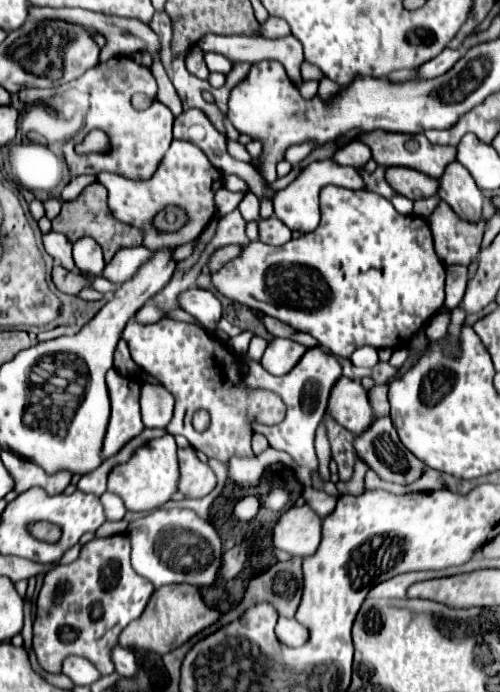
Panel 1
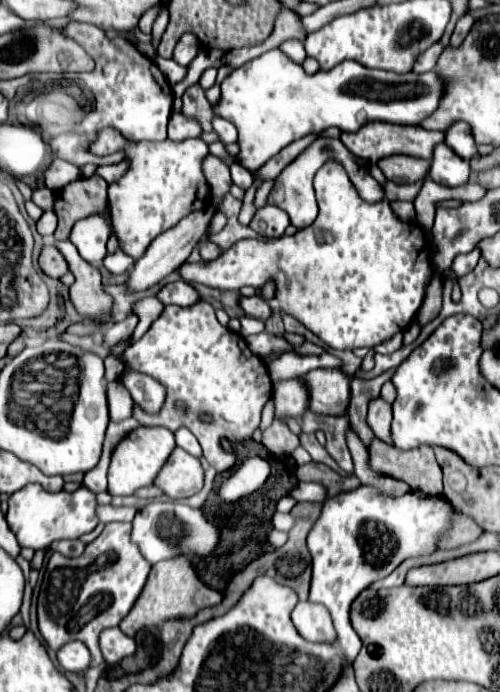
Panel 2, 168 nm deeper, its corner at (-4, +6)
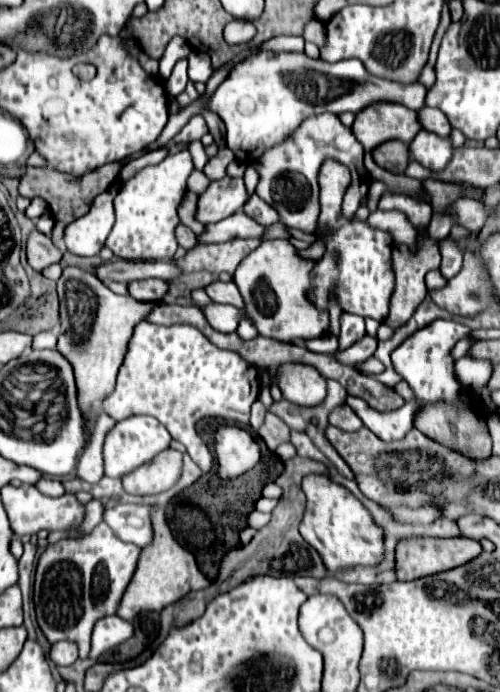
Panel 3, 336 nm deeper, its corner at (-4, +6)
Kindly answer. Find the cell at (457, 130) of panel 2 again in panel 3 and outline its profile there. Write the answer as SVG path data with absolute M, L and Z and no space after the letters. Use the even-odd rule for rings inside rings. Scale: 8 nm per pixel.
M424 106L424 108L418 112L418 116L420 116L420 122L422 122L424 130L434 132L434 134L438 134L438 136L442 136L442 138L448 138L448 136L450 136L450 132L452 132L450 122L448 122L448 118L444 118L444 114L442 114L440 110Z

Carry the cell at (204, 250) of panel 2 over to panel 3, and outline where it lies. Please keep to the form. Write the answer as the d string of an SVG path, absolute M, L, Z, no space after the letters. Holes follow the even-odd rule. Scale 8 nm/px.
M180 224L176 228L176 238L178 238L178 244L182 248L186 248L186 250L192 250L192 248L198 246L198 236L188 226L184 226L184 224Z

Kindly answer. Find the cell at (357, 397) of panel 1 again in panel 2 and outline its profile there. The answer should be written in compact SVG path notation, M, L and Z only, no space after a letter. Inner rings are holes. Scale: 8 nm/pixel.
M318 368L302 376L308 386L308 410L316 414L344 414L350 402L350 382L342 370Z

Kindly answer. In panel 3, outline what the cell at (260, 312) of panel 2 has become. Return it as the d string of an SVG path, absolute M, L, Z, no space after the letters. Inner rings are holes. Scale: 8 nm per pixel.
M214 282L206 288L206 294L218 304L232 304L236 308L244 308L244 298L240 298L240 290L236 290L234 282Z

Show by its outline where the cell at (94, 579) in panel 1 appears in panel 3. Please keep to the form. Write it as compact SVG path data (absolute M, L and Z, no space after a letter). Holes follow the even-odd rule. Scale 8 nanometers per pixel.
M106 522L98 524L84 538L50 544L40 556L34 582L36 620L48 642L76 642L80 644L80 658L88 658L92 628L100 618L116 614L120 598L136 572L138 558L140 548L116 538Z

